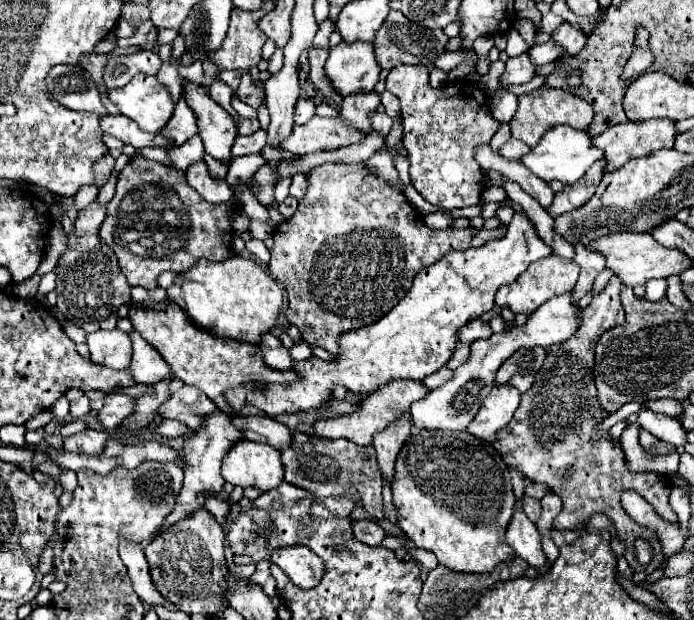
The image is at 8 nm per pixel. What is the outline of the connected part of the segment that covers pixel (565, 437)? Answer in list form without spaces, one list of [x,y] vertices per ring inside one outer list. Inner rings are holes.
[[[613,276],[607,284],[607,288],[593,298],[593,302],[579,314],[579,326],[577,330],[571,334],[569,340],[561,342],[561,344],[555,344],[551,346],[551,352],[547,354],[541,370],[537,372],[535,376],[535,382],[533,386],[521,396],[521,402],[519,402],[519,408],[515,410],[515,416],[513,420],[509,422],[509,426],[505,426],[501,432],[499,432],[499,438],[497,442],[493,444],[495,450],[501,454],[503,462],[511,468],[515,468],[517,472],[521,472],[523,476],[527,476],[531,482],[539,482],[539,484],[545,484],[549,486],[557,496],[561,496],[563,500],[563,510],[559,512],[559,516],[553,520],[553,526],[559,528],[559,530],[569,530],[571,526],[579,526],[581,520],[587,520],[591,518],[593,514],[601,512],[605,516],[609,516],[613,522],[615,522],[615,528],[617,528],[617,538],[621,542],[627,544],[627,552],[625,552],[625,558],[629,562],[629,566],[633,568],[633,572],[645,572],[645,574],[651,574],[661,562],[663,562],[663,554],[661,554],[661,542],[657,540],[657,536],[653,536],[653,532],[649,532],[647,528],[643,526],[637,526],[629,516],[627,512],[621,508],[621,494],[625,490],[635,490],[639,492],[655,510],[657,514],[667,520],[667,522],[677,522],[677,514],[671,510],[669,506],[669,482],[665,476],[657,474],[657,472],[631,472],[627,468],[627,462],[625,462],[625,454],[621,450],[621,442],[609,438],[607,432],[597,432],[597,426],[609,416],[601,404],[599,404],[599,398],[597,398],[597,388],[595,388],[595,382],[593,382],[593,348],[595,348],[595,342],[599,340],[599,336],[609,330],[611,326],[617,326],[619,322],[623,322],[623,306],[619,302],[619,288],[621,288],[621,282]],[[635,540],[647,540],[653,548],[653,560],[649,564],[641,564],[637,562],[637,554],[635,554]]]

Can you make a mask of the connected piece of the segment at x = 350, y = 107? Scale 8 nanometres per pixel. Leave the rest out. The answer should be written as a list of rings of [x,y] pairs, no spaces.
[[[371,92],[371,94],[359,94],[359,98],[345,98],[341,102],[341,120],[345,120],[351,128],[367,136],[371,132],[371,112],[377,110],[381,104],[381,98]]]

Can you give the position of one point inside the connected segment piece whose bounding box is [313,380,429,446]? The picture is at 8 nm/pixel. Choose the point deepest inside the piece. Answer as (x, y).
(381, 407)

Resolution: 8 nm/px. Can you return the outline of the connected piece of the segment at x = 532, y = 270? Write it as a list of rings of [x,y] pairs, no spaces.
[[[551,254],[547,258],[541,258],[539,262],[533,262],[515,282],[499,288],[499,292],[495,294],[495,306],[497,308],[507,306],[513,314],[531,314],[531,310],[537,310],[549,298],[571,292],[577,282],[577,276],[579,276],[579,268],[575,268],[571,260],[563,260]]]

